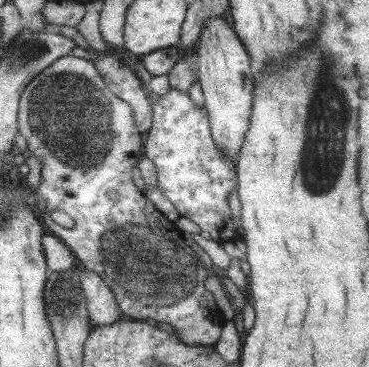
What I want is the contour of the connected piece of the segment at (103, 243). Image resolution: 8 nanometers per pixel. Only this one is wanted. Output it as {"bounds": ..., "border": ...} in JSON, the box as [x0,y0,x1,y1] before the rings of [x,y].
{"bounds":[20,54,229,347],"border":[[[71,54],[59,59],[59,61],[56,61],[51,67],[48,67],[47,70],[41,73],[39,77],[36,77],[22,98],[20,131],[27,138],[31,153],[38,157],[39,161],[43,163],[42,181],[36,193],[47,198],[45,208],[49,212],[66,212],[75,222],[73,229],[67,229],[67,227],[61,227],[55,223],[55,221],[50,218],[49,213],[47,213],[44,217],[49,227],[48,229],[53,235],[59,237],[69,245],[72,251],[78,256],[81,266],[91,269],[91,271],[97,271],[97,273],[101,274],[101,277],[105,278],[105,281],[107,281],[113,288],[113,291],[116,292],[121,309],[124,311],[126,318],[141,321],[147,321],[147,319],[162,321],[174,327],[177,330],[177,336],[189,345],[215,347],[215,345],[221,341],[229,319],[227,319],[225,313],[221,311],[221,307],[219,307],[219,303],[217,303],[217,297],[215,297],[215,295],[207,289],[207,285],[205,285],[205,281],[207,281],[207,277],[209,277],[209,271],[203,264],[201,255],[199,255],[191,245],[187,245],[187,241],[185,241],[187,235],[179,230],[173,221],[169,221],[169,217],[167,217],[161,209],[157,209],[157,205],[155,205],[155,203],[147,197],[146,193],[139,189],[139,185],[135,183],[135,179],[133,179],[133,169],[135,169],[135,166],[139,166],[141,160],[147,155],[147,136],[141,131],[140,124],[137,123],[137,113],[135,109],[133,109],[133,105],[112,90],[108,80],[104,78],[101,70],[97,68],[97,64],[93,62],[93,60],[75,57]]]}

